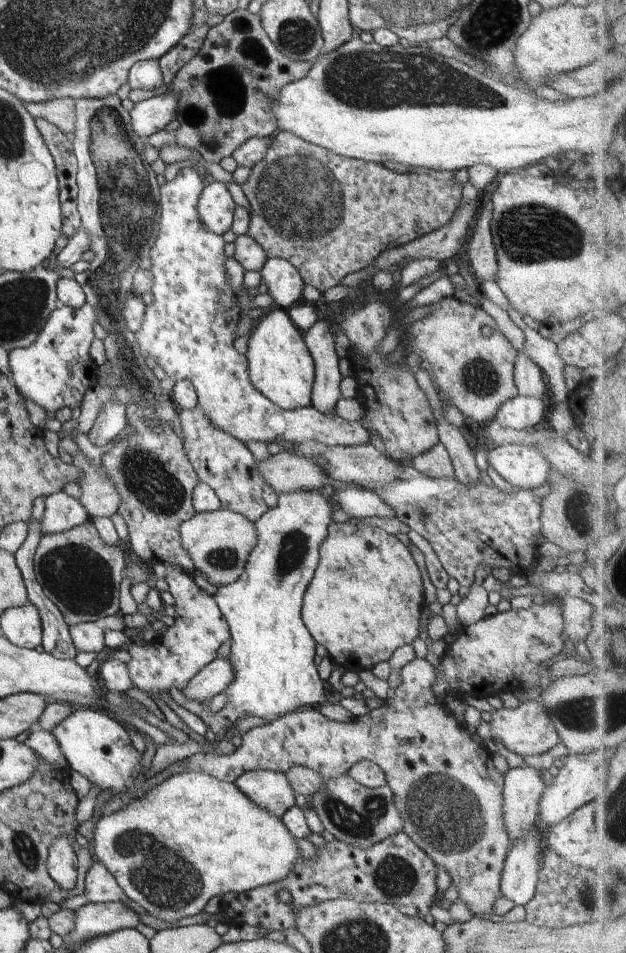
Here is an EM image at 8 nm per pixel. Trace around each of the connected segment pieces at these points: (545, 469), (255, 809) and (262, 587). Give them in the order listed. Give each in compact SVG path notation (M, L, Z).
M524 445L490 448L487 458L489 466L516 489L538 488L553 473L541 451Z
M176 773L161 784L145 792L145 795L131 800L126 808L122 808L109 816L102 816L94 830L95 857L114 875L122 890L126 893L128 903L141 912L151 914L170 922L186 916L194 916L204 910L205 903L214 896L224 896L226 893L241 893L259 886L266 886L290 875L294 863L300 859L300 849L290 831L279 817L268 810L254 804L233 782L217 779L204 773Z
M298 490L288 494L278 495L278 504L269 511L266 511L255 523L257 532L256 546L250 551L245 564L244 572L240 575L238 580L231 582L227 585L218 587L218 593L214 596L220 610L223 612L224 618L227 620L229 631L232 638L231 653L228 658L231 660L234 678L231 680L230 686L225 690L228 695L228 702L225 707L220 711L218 716L223 722L228 725L233 725L234 722L242 718L243 714L253 714L252 716L260 716L265 718L265 722L273 721L278 717L284 716L289 712L301 709L302 707L319 707L325 708L329 705L324 695L324 688L322 687L322 679L318 675L318 669L314 663L315 654L315 640L312 638L310 631L306 628L304 621L301 617L301 608L303 607L303 596L305 590L308 588L310 581L313 579L316 567L319 565L319 548L323 541L328 536L329 524L332 522L332 512L337 509L332 497L327 499L322 496L319 491Z

